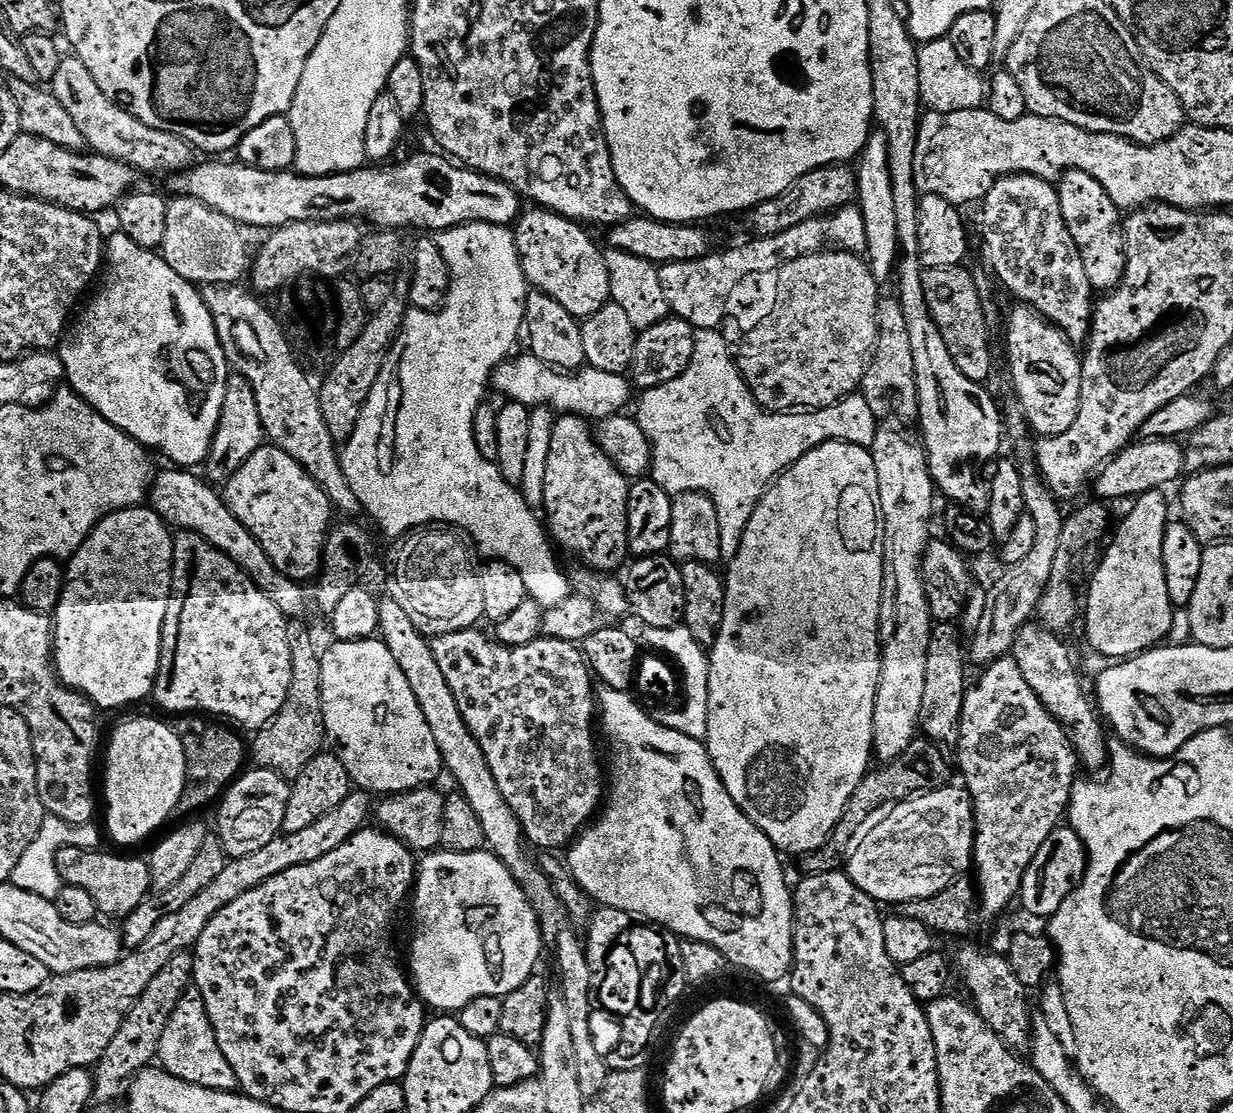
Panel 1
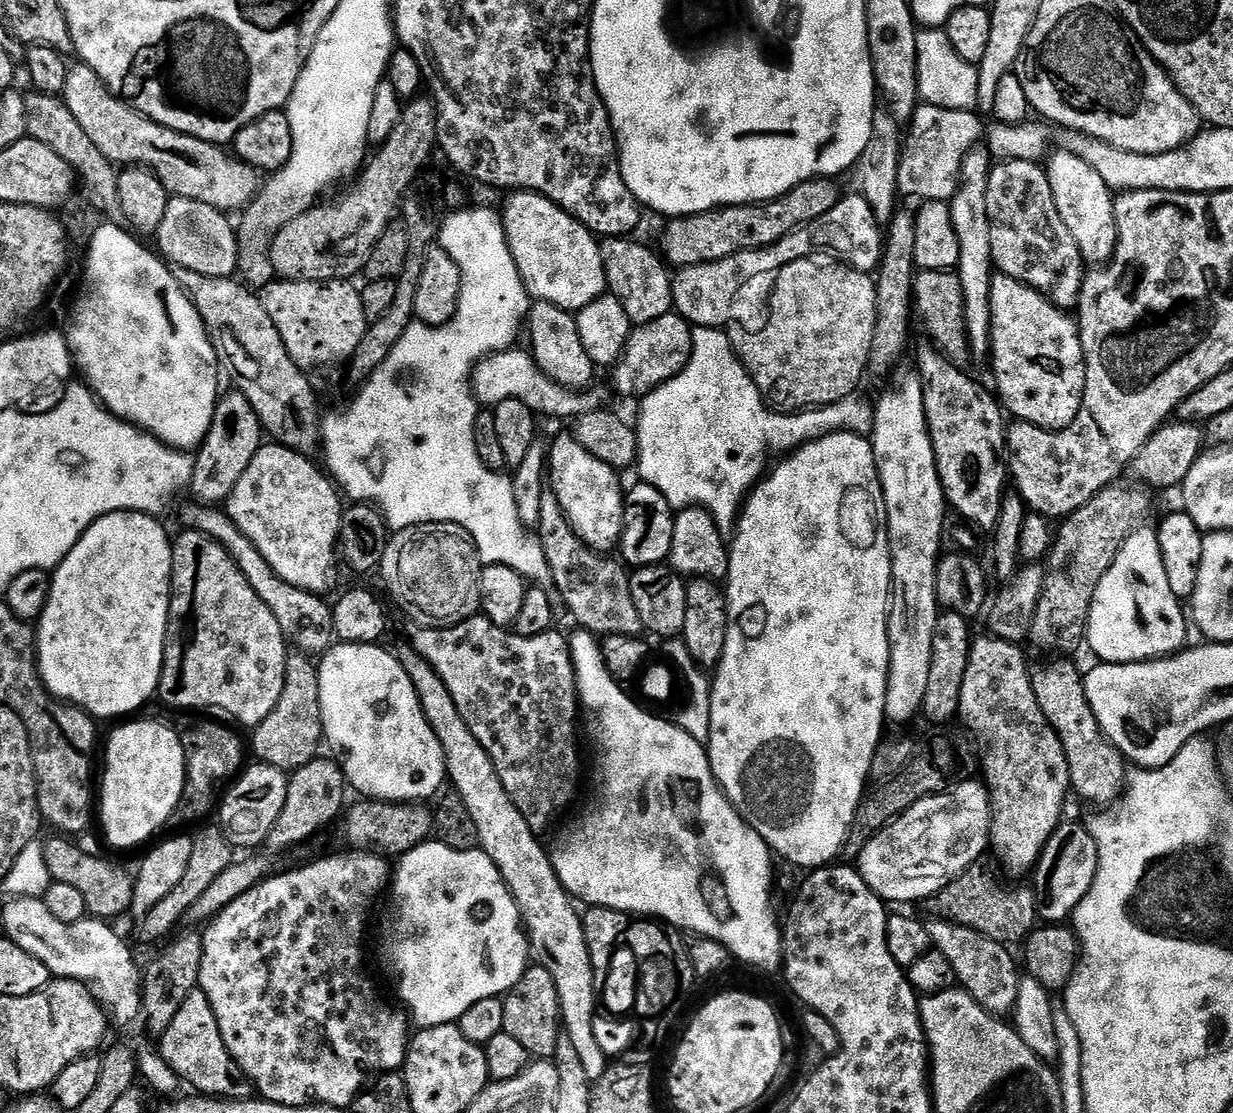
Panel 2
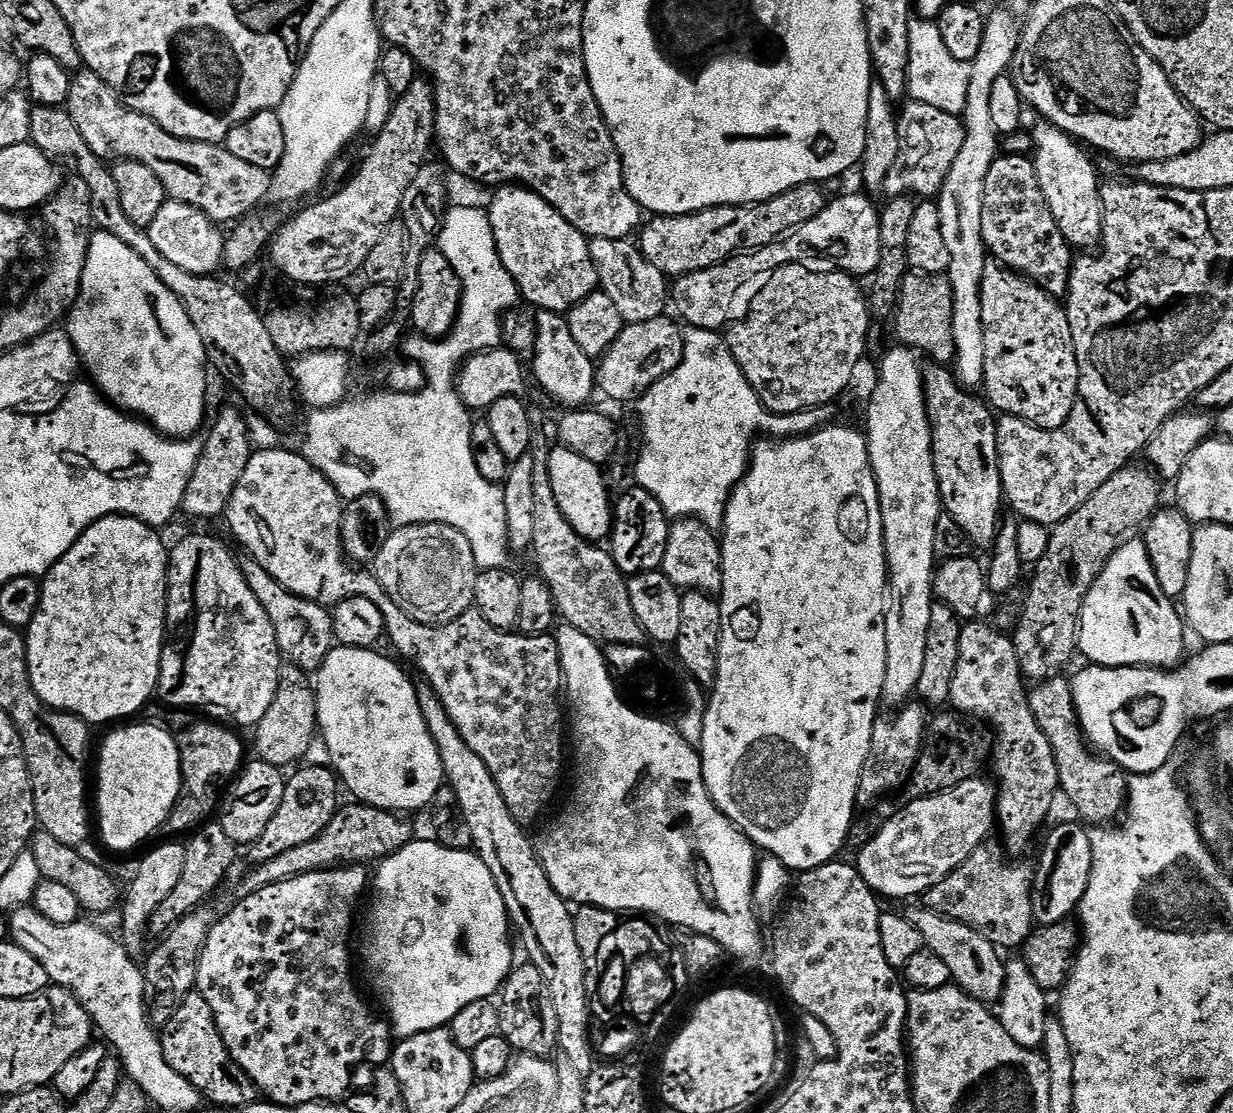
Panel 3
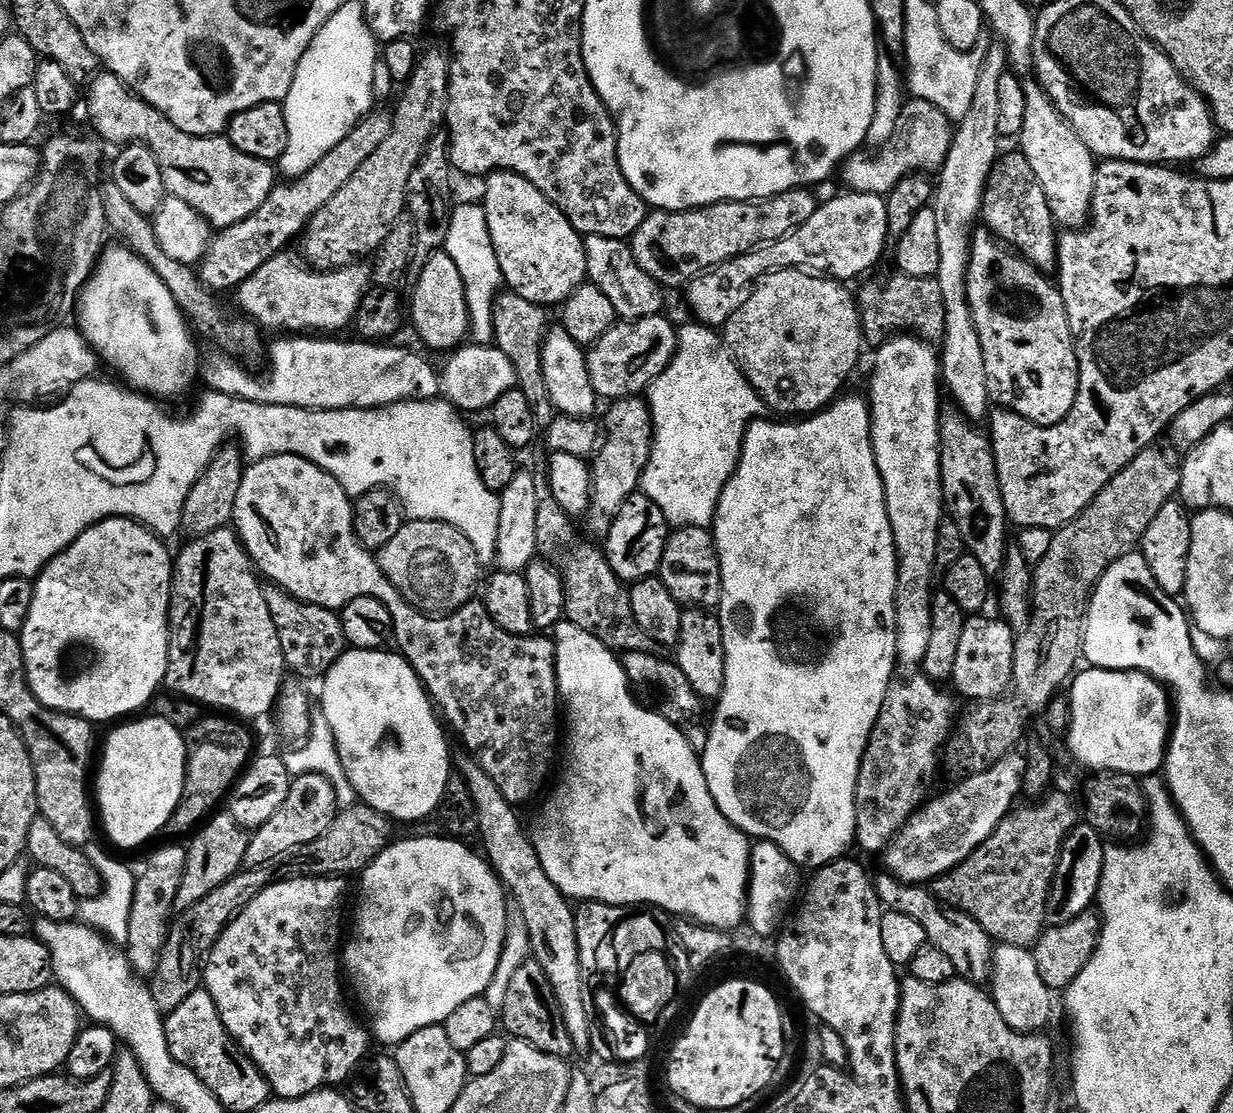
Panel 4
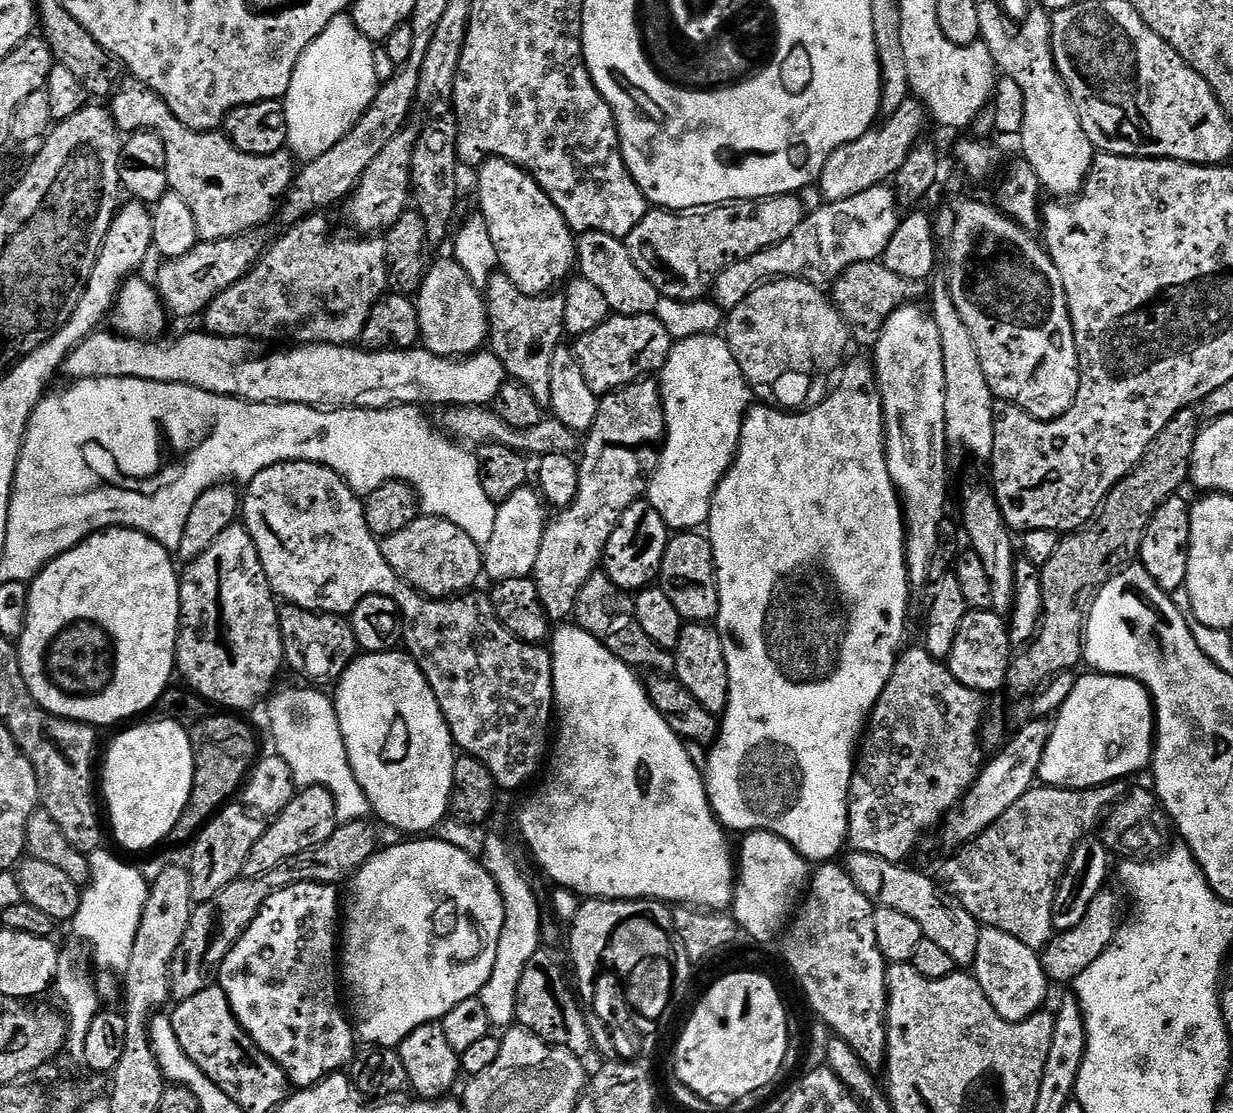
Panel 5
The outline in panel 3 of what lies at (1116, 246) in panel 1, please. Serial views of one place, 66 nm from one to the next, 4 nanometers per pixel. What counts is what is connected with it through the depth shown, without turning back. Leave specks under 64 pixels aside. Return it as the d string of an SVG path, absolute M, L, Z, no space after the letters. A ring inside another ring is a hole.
M1040 122L1040 125L1032 132L1032 140L1036 143L1034 163L1038 180L1042 186L1046 202L1050 206L1050 214L1054 214L1054 218L1058 222L1058 230L1062 230L1062 234L1068 240L1068 243L1072 245L1073 249L1095 249L1092 247L1095 244L1097 247L1104 238L1104 201L1100 198L1102 180L1096 177L1096 168L1092 165L1091 158L1083 152L1085 149L1073 137L1054 124Z

